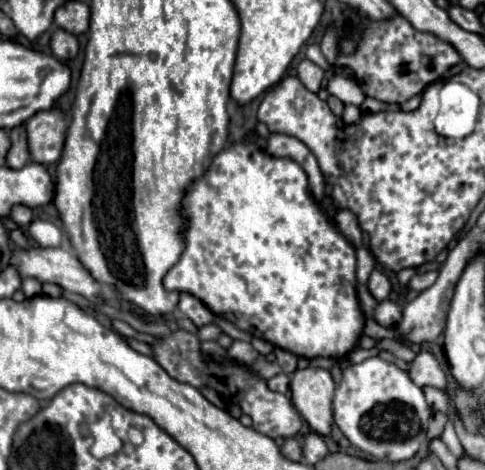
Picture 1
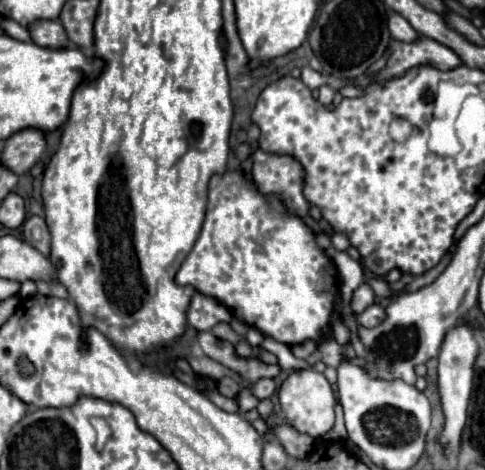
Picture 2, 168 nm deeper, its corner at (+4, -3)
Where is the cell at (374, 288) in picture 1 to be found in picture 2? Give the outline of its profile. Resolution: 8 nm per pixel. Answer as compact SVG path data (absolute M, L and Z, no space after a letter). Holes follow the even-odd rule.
M364 282L364 284L360 284L358 286L358 290L354 292L354 296L352 296L352 310L356 312L356 314L360 314L360 312L364 312L370 304L374 304L374 298L376 298L376 294L374 294L374 290Z

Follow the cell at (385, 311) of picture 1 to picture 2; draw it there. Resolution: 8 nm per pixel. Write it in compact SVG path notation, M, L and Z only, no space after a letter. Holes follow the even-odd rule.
M372 304L368 306L360 316L358 316L360 324L366 326L366 328L372 328L372 326L378 326L382 320L384 320L384 308L380 304Z

